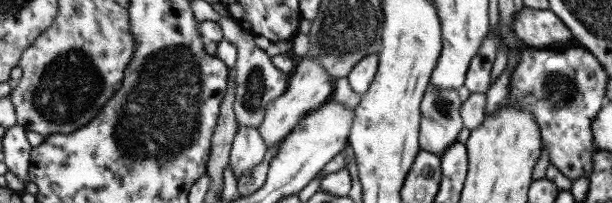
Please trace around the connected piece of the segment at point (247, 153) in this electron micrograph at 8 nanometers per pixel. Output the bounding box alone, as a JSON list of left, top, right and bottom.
[228,126,267,181]

